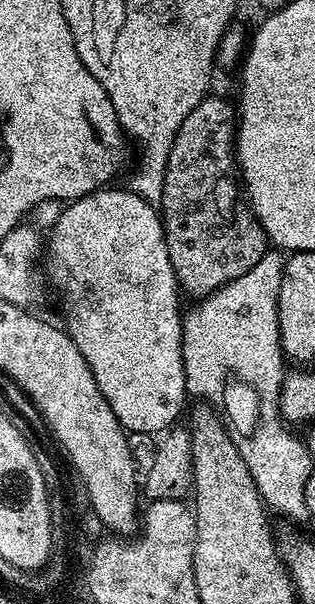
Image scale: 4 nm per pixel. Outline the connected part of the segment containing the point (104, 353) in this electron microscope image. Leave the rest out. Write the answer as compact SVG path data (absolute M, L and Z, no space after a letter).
M110 190L93 191L91 195L63 206L66 208L59 213L50 239L48 235L44 271L62 290L62 315L66 318L64 330L73 339L76 349L80 349L84 361L88 361L92 377L96 377L96 385L100 393L104 393L112 413L116 413L120 425L127 432L150 435L153 431L165 432L173 428L182 406L183 411L187 406L182 360L184 311L178 308L178 278L168 257L166 231L162 228L162 216L155 204L153 207L150 204L153 202L137 191Z

